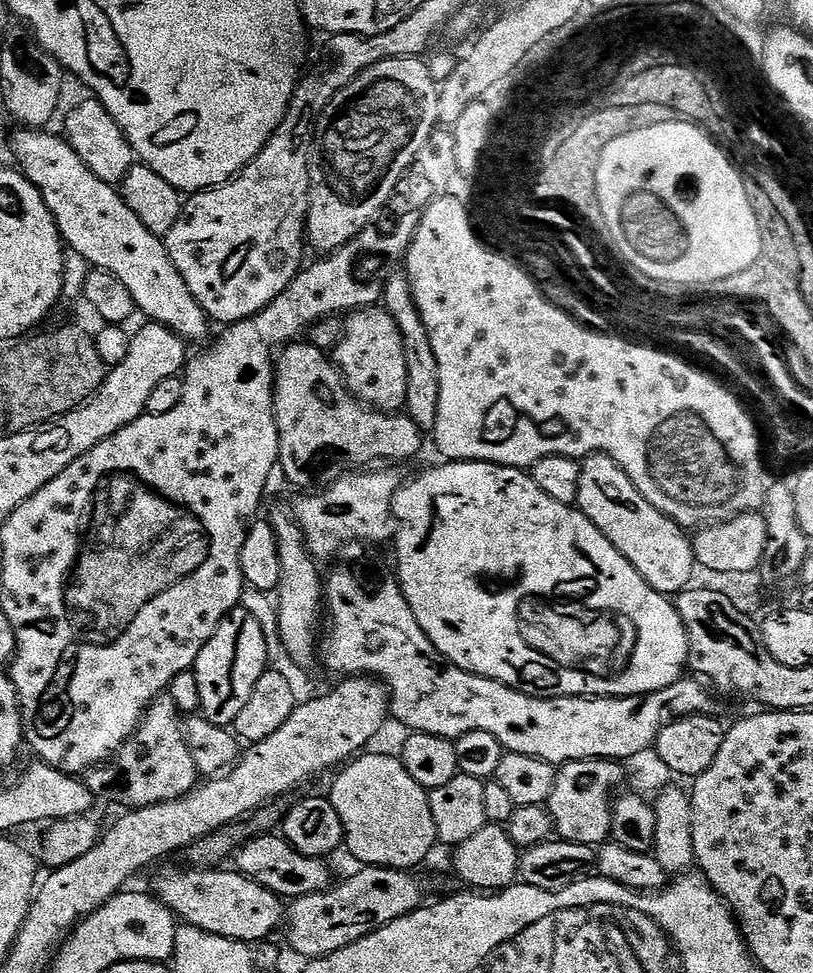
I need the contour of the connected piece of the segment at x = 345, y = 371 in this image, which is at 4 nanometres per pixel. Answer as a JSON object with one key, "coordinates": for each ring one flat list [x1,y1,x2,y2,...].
{"coordinates":[[373,306,357,310,347,317,344,324,345,336,336,348,334,363,340,370,349,392,361,404,378,412,396,414,406,402,406,350,398,322,383,307]]}

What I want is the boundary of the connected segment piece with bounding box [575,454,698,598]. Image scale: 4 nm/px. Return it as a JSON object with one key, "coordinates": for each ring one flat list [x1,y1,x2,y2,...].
{"coordinates":[[593,454,581,463,575,507,579,508,586,518,590,518,590,522,594,522,594,526,598,526,602,534,606,534,606,538,618,550,618,554,622,554,622,558,626,558,630,566,634,566,634,570,638,570,638,574,642,574,644,581,654,590,672,598,693,583,692,575,698,572,698,565,689,533,674,523,667,513,650,506,650,502,642,498,638,486,630,482,626,470,622,470,622,466,614,462,614,458,603,454]]}

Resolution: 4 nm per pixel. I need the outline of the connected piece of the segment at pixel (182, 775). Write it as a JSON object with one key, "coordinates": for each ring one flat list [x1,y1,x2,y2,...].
{"coordinates":[[166,694,156,696,152,705,144,712,144,719,140,721,136,735,131,736,116,753,114,759,107,766,97,766,87,773,86,783,93,794,100,794,100,791,109,786,108,792,120,804,125,804,125,809,145,808,151,804,161,804,164,800,177,800,180,796,186,796,198,783,198,773,194,766,194,754,190,754,190,746,184,737,184,726,182,714,174,706,174,698]]}

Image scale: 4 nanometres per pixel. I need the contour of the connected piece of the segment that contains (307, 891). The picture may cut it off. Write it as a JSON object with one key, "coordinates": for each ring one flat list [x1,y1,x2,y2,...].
{"coordinates":[[257,834,252,839,244,841,235,853,235,860,235,867,242,875,257,880,263,888,270,889,281,898,309,896,315,892,325,891,333,883,332,876,324,865,327,863,321,857,302,854,280,834]]}

